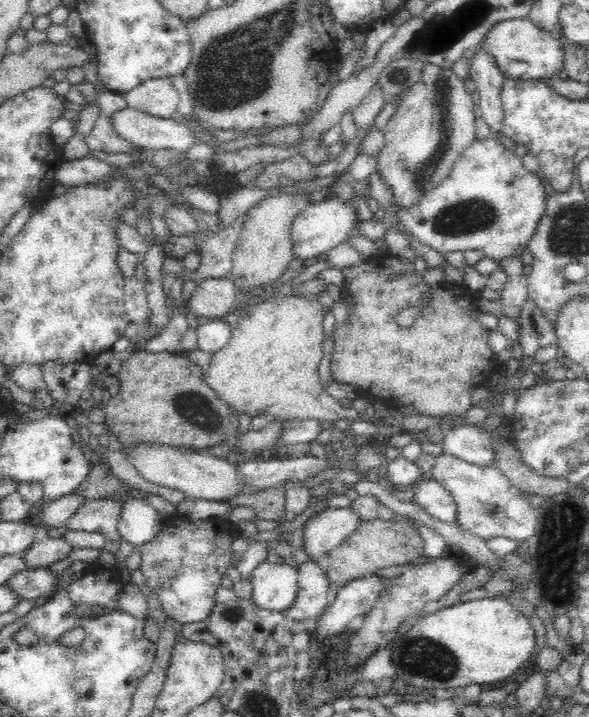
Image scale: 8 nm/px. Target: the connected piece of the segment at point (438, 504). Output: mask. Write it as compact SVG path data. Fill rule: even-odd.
M424 476L412 486L412 500L424 508L430 516L442 522L456 523L456 505L444 485Z

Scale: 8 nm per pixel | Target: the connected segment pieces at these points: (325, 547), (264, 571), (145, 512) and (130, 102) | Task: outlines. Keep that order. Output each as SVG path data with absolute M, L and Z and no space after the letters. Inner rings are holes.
M321 506L304 524L301 532L302 543L297 550L304 551L308 561L323 564L326 555L340 546L354 532L360 521L360 517L354 511L350 511L348 507L327 508Z
M264 561L250 574L253 592L250 600L259 608L281 611L288 609L298 591L297 569L291 565Z
M133 497L123 503L116 526L118 536L136 546L141 546L158 534L166 520L142 497Z
M169 77L145 80L123 95L128 107L155 118L171 118L177 112L178 93Z

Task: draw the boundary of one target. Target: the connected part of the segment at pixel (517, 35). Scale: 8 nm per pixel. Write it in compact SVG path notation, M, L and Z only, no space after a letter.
M517 18L510 20L500 20L488 30L488 34L482 38L480 42L482 51L488 53L490 57L494 57L498 69L506 74L506 66L512 60L520 60L526 62L528 68L522 78L526 80L546 79L556 76L559 70L562 70L562 62L564 62L564 52L562 51L562 40L553 38L550 33L538 31L538 27L534 25L528 18Z

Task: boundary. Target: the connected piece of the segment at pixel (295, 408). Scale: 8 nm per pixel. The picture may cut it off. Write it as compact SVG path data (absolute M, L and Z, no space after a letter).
M314 294L308 297L276 295L253 306L246 316L238 318L237 323L231 326L228 344L213 353L210 364L202 372L202 379L220 401L224 401L228 407L234 409L238 417L247 414L251 420L263 415L267 420L274 421L298 419L316 419L320 422L340 419L366 421L368 414L358 415L352 407L345 409L340 406L338 401L322 390L320 385L318 364L322 358L322 341L326 339L322 327L326 311Z

